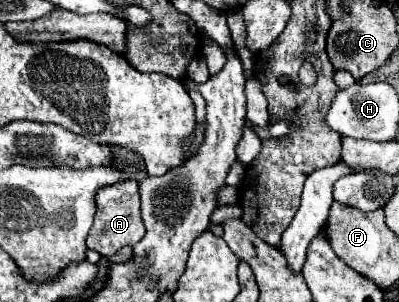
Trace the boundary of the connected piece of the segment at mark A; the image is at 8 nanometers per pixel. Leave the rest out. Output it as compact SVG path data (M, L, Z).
M123 181L123 183L115 183L115 187L105 187L103 191L99 191L95 199L97 199L97 213L95 213L95 221L87 237L89 249L101 255L113 257L121 247L135 245L143 239L145 225L143 225L141 211L139 211L137 181Z

